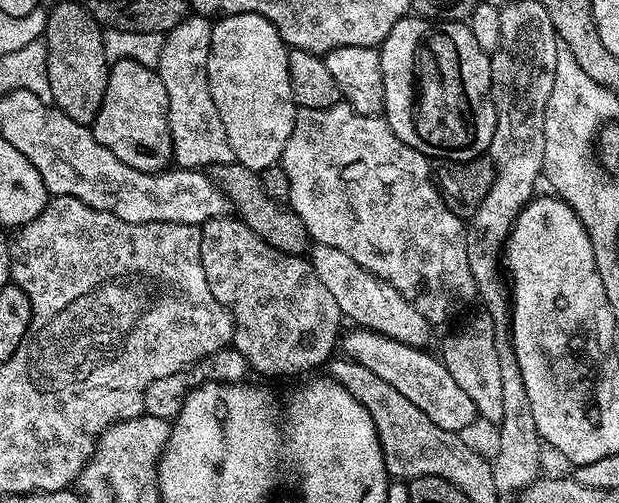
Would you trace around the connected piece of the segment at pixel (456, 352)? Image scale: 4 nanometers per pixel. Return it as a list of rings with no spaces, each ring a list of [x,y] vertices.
[[[479,307],[470,310],[463,325],[453,330],[443,343],[441,358],[443,364],[453,374],[453,381],[475,405],[476,414],[481,418],[497,425],[502,416],[502,380],[501,365],[498,364],[496,349],[496,333],[492,315],[486,308]]]

